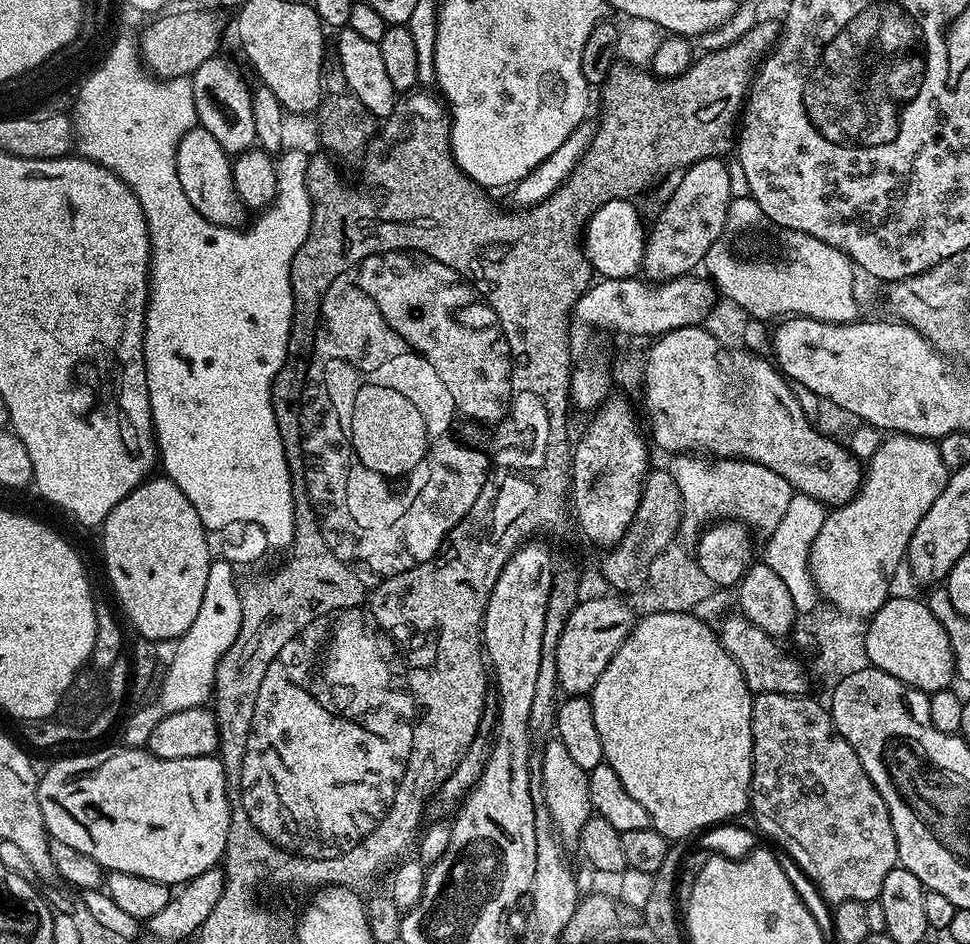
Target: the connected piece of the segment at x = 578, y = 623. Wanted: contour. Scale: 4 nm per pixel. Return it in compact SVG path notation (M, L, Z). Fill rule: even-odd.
M615 595L596 596L593 600L581 599L576 609L566 618L562 638L558 638L559 691L568 696L588 696L592 687L602 678L602 670L610 666L610 658L618 654L618 646L632 633L634 615Z

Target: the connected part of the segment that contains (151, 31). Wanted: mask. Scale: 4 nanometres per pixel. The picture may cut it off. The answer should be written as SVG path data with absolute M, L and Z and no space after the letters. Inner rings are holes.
M212 12L160 14L148 29L139 33L140 59L149 72L162 80L191 77L211 56L217 55L224 24Z

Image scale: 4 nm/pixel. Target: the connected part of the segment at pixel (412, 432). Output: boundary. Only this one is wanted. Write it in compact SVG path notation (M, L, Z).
M364 388L358 396L354 412L354 440L366 464L382 472L402 472L422 454L422 420L418 412L396 392L384 388Z

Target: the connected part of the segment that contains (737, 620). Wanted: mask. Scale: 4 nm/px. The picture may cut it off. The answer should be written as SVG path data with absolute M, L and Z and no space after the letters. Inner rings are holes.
M739 614L725 615L718 624L718 635L722 646L738 662L738 670L742 670L742 678L746 678L746 686L753 694L757 692L773 692L787 696L807 697L809 673L783 648L781 641L766 630L758 630L754 622Z

